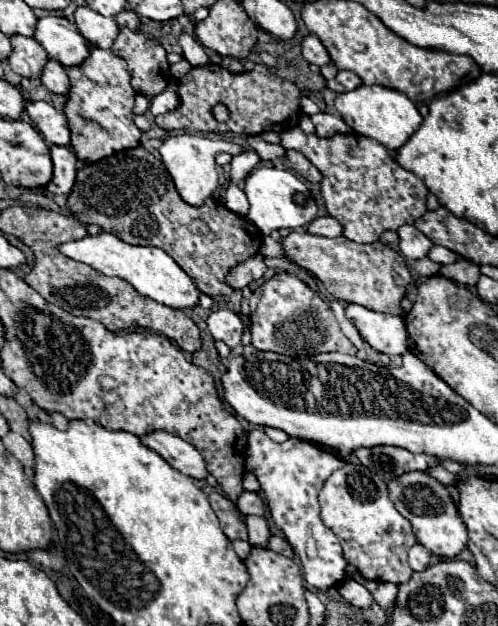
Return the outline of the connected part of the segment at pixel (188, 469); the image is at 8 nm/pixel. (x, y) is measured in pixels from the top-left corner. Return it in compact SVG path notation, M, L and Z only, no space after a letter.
M155 431L141 439L143 443L147 443L147 447L157 451L173 469L181 471L183 475L193 479L205 479L209 475L205 467L205 459L191 443L165 431Z

